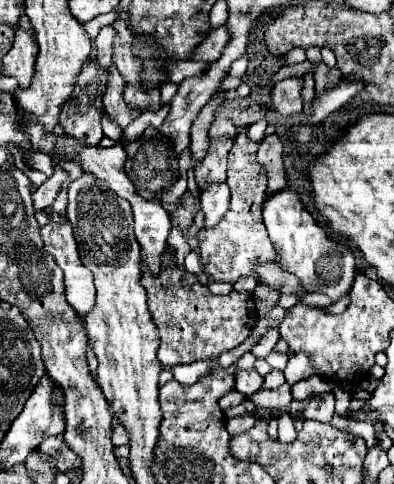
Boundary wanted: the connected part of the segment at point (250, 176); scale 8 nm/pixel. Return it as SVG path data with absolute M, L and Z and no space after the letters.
M246 128L238 130L234 146L228 154L228 188L230 188L230 208L214 228L204 228L198 234L200 240L200 260L204 272L212 280L236 282L242 276L254 276L252 266L256 262L276 260L272 242L262 224L262 200L266 192L266 172L256 162L258 144L248 140Z

